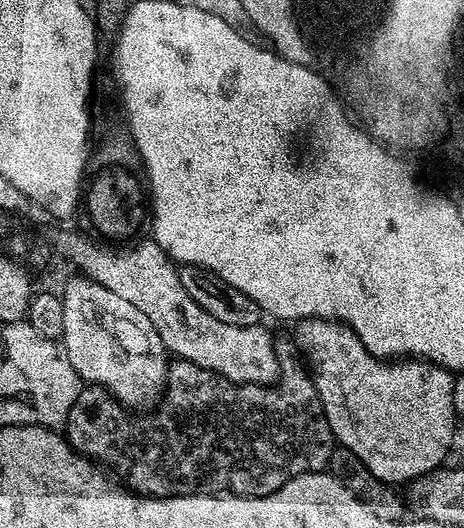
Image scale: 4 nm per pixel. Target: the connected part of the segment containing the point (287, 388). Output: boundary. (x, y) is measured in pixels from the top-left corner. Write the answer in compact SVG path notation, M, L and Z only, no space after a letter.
M291 339L279 341L278 356L280 371L271 386L233 384L194 362L173 359L168 366L168 382L158 407L147 414L137 415L140 416L137 420L128 420L129 409L111 392L99 386L81 387L74 406L70 406L66 439L77 454L87 456L109 473L117 472L112 474L141 496L274 494L286 486L286 482L306 472L327 469L332 462L334 447L330 422L318 398L316 383L299 359L292 360L298 356L298 352Z

